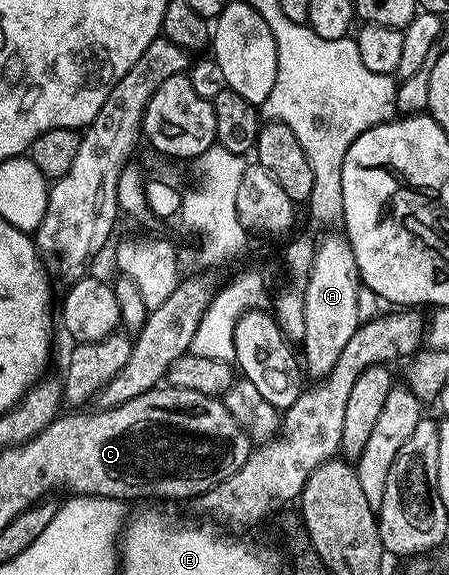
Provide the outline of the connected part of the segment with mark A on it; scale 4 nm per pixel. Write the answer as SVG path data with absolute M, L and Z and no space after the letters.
M343 233L328 234L321 242L315 243L312 251L312 268L308 271L308 277L302 286L304 296L304 340L302 343L302 366L312 380L326 377L330 368L338 360L338 355L346 349L346 343L350 336L362 325L362 319L358 316L358 292L362 288L356 273L356 261L354 252L350 248L347 237Z

